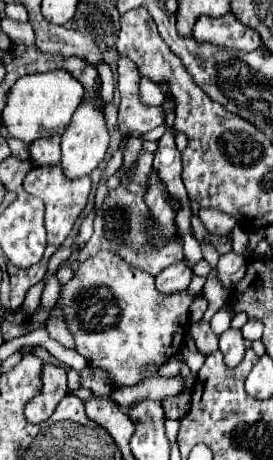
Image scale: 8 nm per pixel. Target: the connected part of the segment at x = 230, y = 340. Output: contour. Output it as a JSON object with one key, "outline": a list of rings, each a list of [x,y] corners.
{"outline":[[[228,329],[220,335],[220,351],[224,355],[224,361],[228,367],[236,367],[244,357],[244,337],[240,329]]]}

